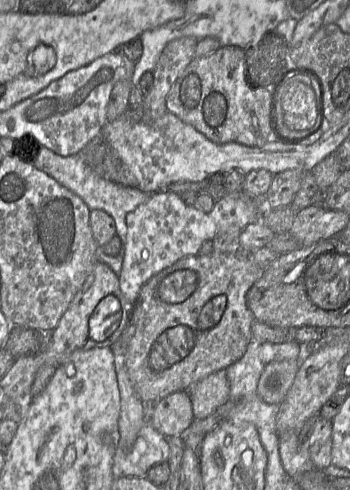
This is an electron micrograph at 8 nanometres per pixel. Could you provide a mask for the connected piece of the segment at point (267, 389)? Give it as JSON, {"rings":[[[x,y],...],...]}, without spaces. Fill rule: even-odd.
{"rings":[[[295,360],[271,362],[263,369],[257,394],[268,404],[279,405],[291,388],[300,365]]]}

